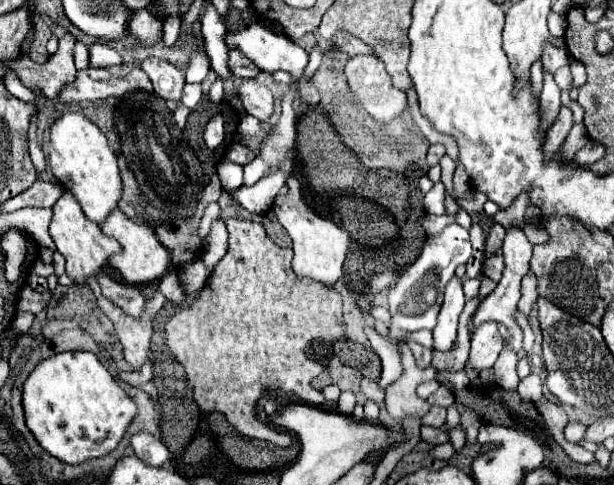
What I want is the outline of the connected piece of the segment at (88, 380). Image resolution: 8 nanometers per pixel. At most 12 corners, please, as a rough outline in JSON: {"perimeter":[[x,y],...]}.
{"perimeter":[[89,351],[23,385],[39,445],[67,465],[109,455],[137,403]]}

